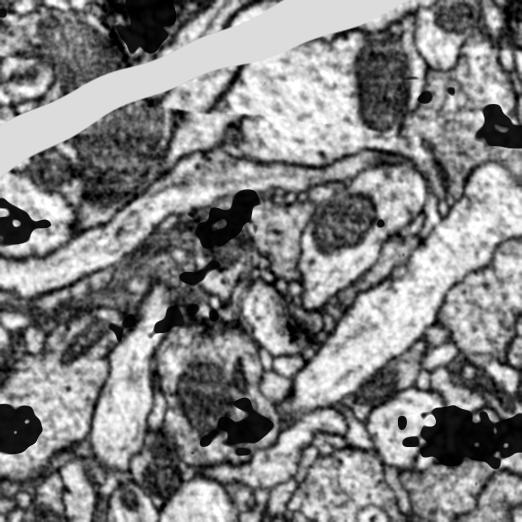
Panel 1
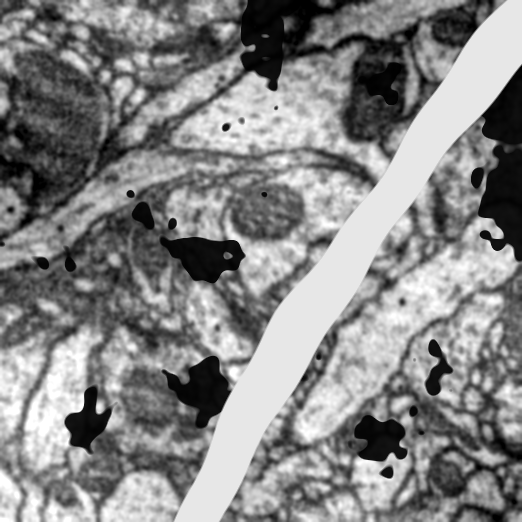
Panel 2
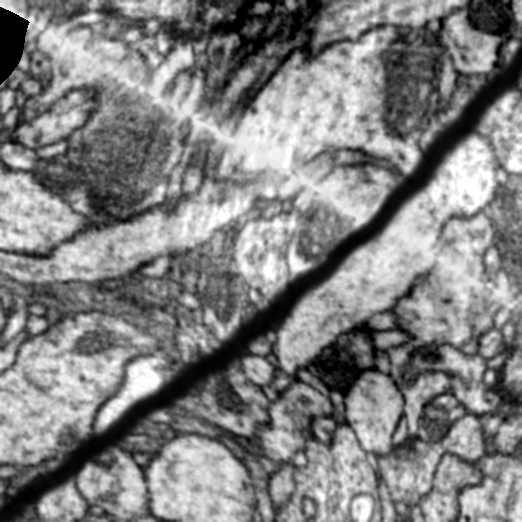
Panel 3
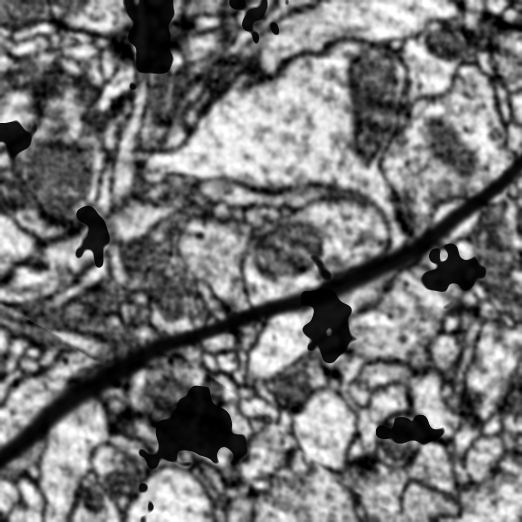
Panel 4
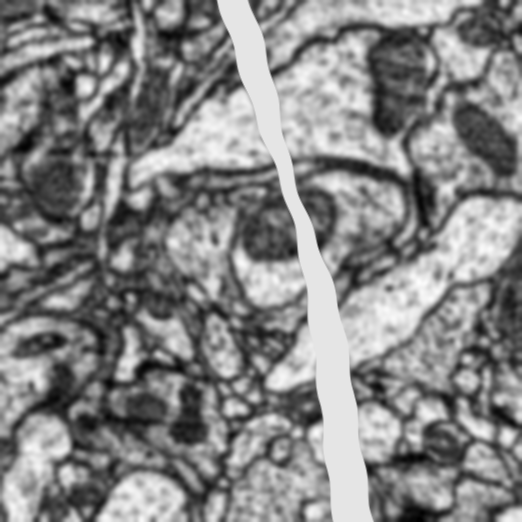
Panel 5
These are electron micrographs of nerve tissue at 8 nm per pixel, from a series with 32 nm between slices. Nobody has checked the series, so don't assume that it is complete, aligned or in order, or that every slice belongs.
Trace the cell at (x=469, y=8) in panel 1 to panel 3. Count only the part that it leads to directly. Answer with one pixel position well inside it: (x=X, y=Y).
(x=473, y=34)

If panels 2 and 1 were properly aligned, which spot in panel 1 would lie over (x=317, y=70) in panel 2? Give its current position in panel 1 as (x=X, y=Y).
(x=320, y=62)

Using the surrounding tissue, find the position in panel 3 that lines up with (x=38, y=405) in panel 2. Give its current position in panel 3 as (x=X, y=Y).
(x=111, y=412)

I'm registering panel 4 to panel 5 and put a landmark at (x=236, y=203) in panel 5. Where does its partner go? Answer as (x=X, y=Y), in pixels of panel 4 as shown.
(x=252, y=221)

